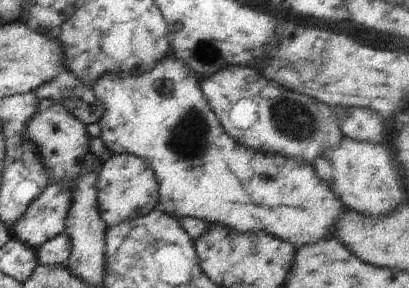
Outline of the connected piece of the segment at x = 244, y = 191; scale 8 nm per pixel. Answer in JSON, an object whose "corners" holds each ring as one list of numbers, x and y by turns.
{"corners":[[171,53,161,59,153,68,144,70,136,75,121,74,120,72,106,72,102,74,93,85,93,92,96,99,103,107,103,114,98,121,102,134,100,139,108,149,108,154,132,154,142,159,153,169,159,187,158,201,162,205,162,211,173,218,198,218,208,224,220,224,227,229,236,230,240,233,262,230,274,235,274,237,289,241,297,249,306,244,316,243,324,238,333,237,334,226,341,218,346,207,341,199,329,188,329,185,318,175,318,172,308,162,290,159,278,154,267,154,258,150,251,150,232,139,226,131,222,130,219,117,214,113,206,95,204,95,199,79,196,74,188,69,187,65]]}

